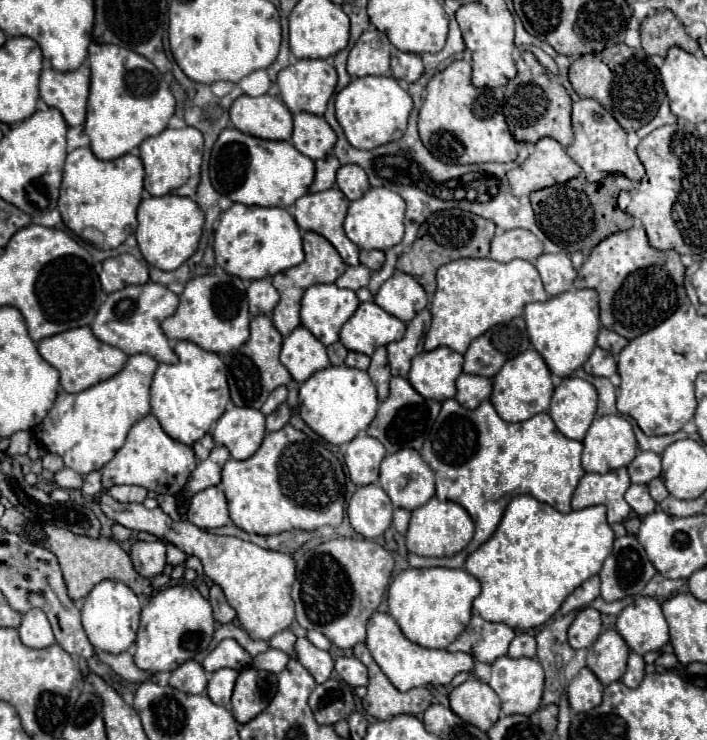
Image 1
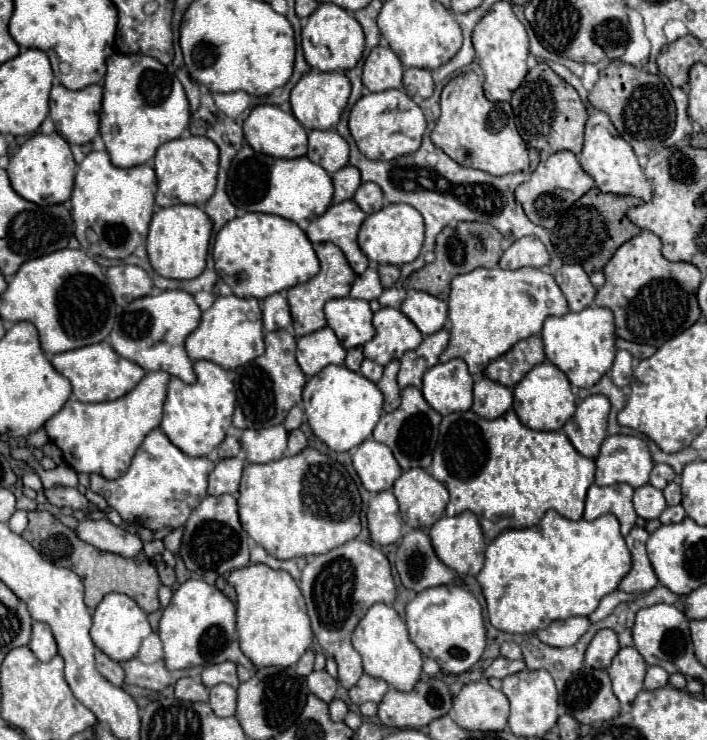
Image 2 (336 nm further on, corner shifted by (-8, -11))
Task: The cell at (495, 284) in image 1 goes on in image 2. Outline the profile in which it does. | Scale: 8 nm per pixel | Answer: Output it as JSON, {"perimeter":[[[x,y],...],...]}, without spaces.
{"perimeter":[[[476,268],[468,274],[460,274],[452,280],[448,298],[450,344],[446,352],[442,352],[440,362],[462,358],[474,376],[482,374],[492,360],[506,354],[516,342],[540,334],[548,316],[564,314],[568,314],[568,302],[562,290],[554,276],[540,268]]]}

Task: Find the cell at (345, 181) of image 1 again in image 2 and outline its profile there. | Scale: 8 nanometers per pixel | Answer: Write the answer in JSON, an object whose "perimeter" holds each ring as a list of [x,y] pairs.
{"perimeter":[[[366,182],[358,188],[358,192],[354,194],[354,202],[366,212],[366,214],[372,214],[372,212],[378,212],[382,206],[384,206],[384,192],[378,184],[374,182]]]}

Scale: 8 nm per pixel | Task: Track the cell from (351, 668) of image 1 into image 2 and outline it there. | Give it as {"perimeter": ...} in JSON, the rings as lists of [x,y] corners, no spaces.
{"perimeter":[[[364,674],[356,686],[350,688],[350,700],[354,704],[364,704],[364,702],[380,702],[384,698],[384,694],[390,690],[390,686],[384,682],[384,680],[378,680],[378,678],[372,678],[368,674]]]}

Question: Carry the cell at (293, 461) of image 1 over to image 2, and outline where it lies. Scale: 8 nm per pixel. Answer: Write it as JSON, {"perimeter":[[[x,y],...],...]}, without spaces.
{"perimeter":[[[314,448],[276,462],[246,464],[238,508],[242,528],[278,560],[324,554],[360,534],[362,502],[352,476],[340,462]]]}

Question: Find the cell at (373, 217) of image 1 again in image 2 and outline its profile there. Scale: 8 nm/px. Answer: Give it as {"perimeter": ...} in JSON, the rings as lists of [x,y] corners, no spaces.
{"perimeter":[[[410,204],[384,206],[382,210],[378,210],[366,218],[358,232],[358,244],[360,244],[362,252],[366,252],[366,256],[378,264],[402,266],[402,264],[414,262],[420,254],[422,242],[424,242],[424,218]]]}

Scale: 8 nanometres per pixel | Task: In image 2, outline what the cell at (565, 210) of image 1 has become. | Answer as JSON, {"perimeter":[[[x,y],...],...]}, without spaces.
{"perimeter":[[[598,188],[588,190],[578,202],[574,202],[562,220],[552,230],[552,244],[556,254],[564,264],[580,264],[588,274],[602,270],[612,254],[630,238],[638,236],[642,230],[628,220],[628,210],[640,206],[642,202],[634,196],[604,194]]]}

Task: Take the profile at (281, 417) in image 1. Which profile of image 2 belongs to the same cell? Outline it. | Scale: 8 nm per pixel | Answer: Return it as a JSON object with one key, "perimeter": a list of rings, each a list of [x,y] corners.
{"perimeter":[[[292,430],[288,434],[288,454],[294,456],[298,452],[302,452],[306,448],[306,436],[302,434],[302,430]]]}

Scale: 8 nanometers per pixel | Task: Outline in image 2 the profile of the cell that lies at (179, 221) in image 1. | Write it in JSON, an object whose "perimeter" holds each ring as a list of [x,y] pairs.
{"perimeter":[[[176,204],[170,208],[162,208],[152,216],[150,234],[146,242],[152,268],[160,276],[174,280],[192,280],[200,276],[206,268],[210,236],[212,236],[212,222],[198,206]]]}

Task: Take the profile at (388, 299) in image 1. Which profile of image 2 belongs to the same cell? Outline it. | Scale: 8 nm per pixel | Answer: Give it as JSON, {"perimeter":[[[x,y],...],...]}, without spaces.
{"perimeter":[[[410,292],[410,296],[402,302],[400,310],[416,324],[416,328],[424,336],[438,332],[448,318],[446,302],[428,292]]]}

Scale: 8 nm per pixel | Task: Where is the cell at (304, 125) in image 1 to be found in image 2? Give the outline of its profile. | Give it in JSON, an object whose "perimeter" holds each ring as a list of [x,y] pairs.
{"perimeter":[[[312,130],[308,134],[308,154],[314,164],[334,174],[348,164],[348,142],[336,130]]]}

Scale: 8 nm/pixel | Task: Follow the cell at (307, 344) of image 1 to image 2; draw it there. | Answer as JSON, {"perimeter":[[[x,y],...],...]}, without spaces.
{"perimeter":[[[328,326],[302,336],[296,342],[296,360],[308,378],[318,374],[328,364],[344,364],[344,358],[346,350]]]}

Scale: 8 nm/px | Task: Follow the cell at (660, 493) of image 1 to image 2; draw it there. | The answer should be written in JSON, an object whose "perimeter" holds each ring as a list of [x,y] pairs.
{"perimeter":[[[670,482],[666,488],[664,488],[664,498],[666,502],[672,506],[672,504],[678,504],[682,500],[682,492],[680,492],[680,486],[678,482]]]}

